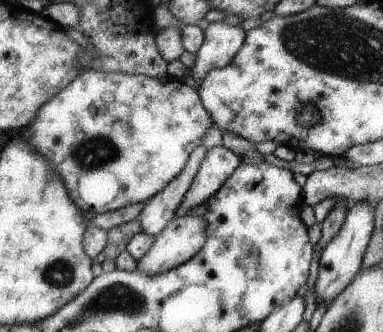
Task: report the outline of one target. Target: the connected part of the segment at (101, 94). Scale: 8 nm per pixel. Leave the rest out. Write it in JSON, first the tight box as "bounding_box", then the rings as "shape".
{"bounding_box":[23,70,212,214],"shape":[[[82,70],[39,107],[28,133],[23,135],[55,167],[74,205],[81,211],[92,210],[101,214],[136,202],[146,202],[162,191],[181,172],[191,151],[201,144],[200,140],[212,122],[196,88],[185,85],[180,79]]]}

